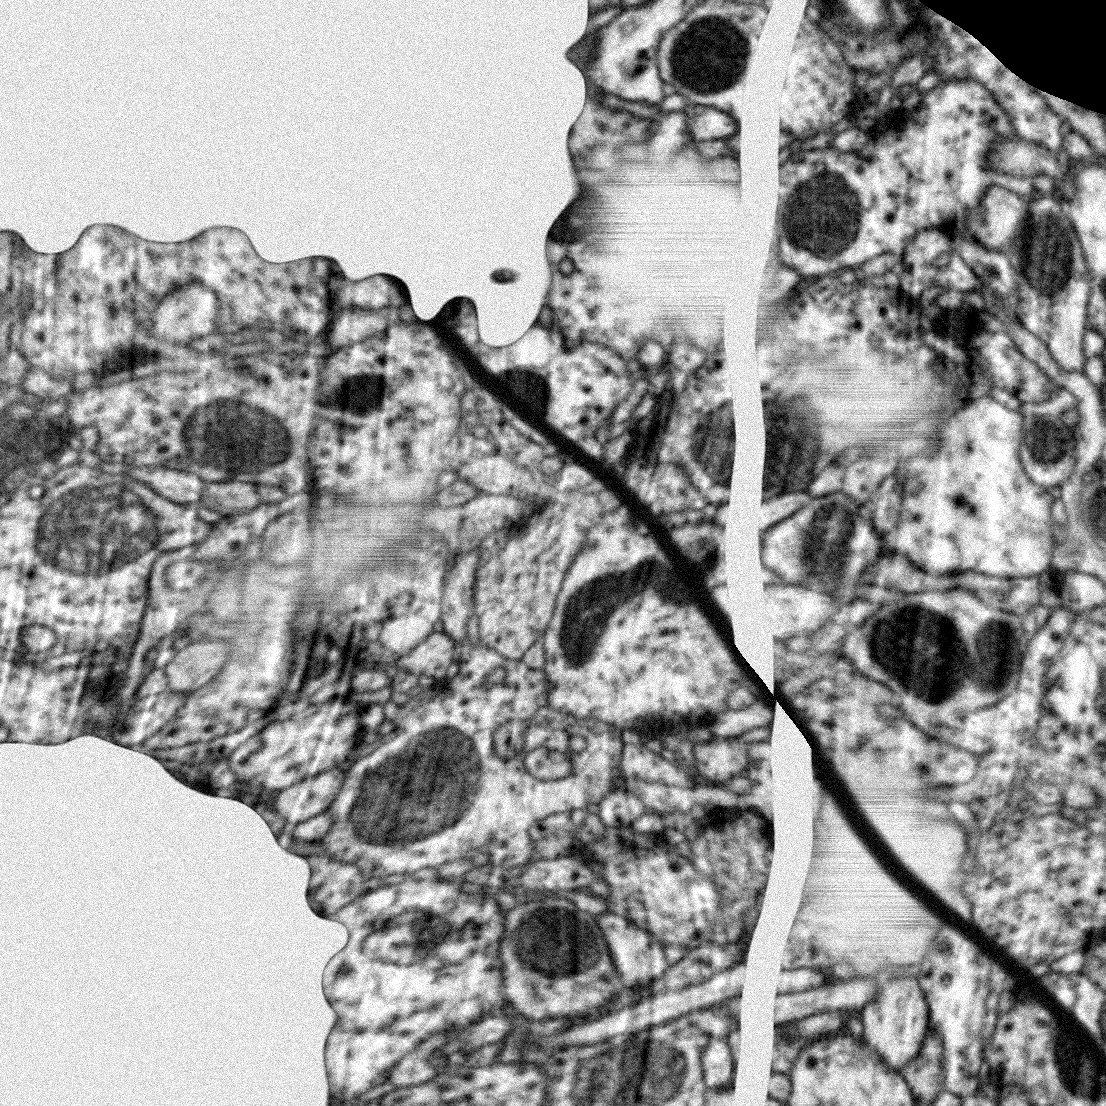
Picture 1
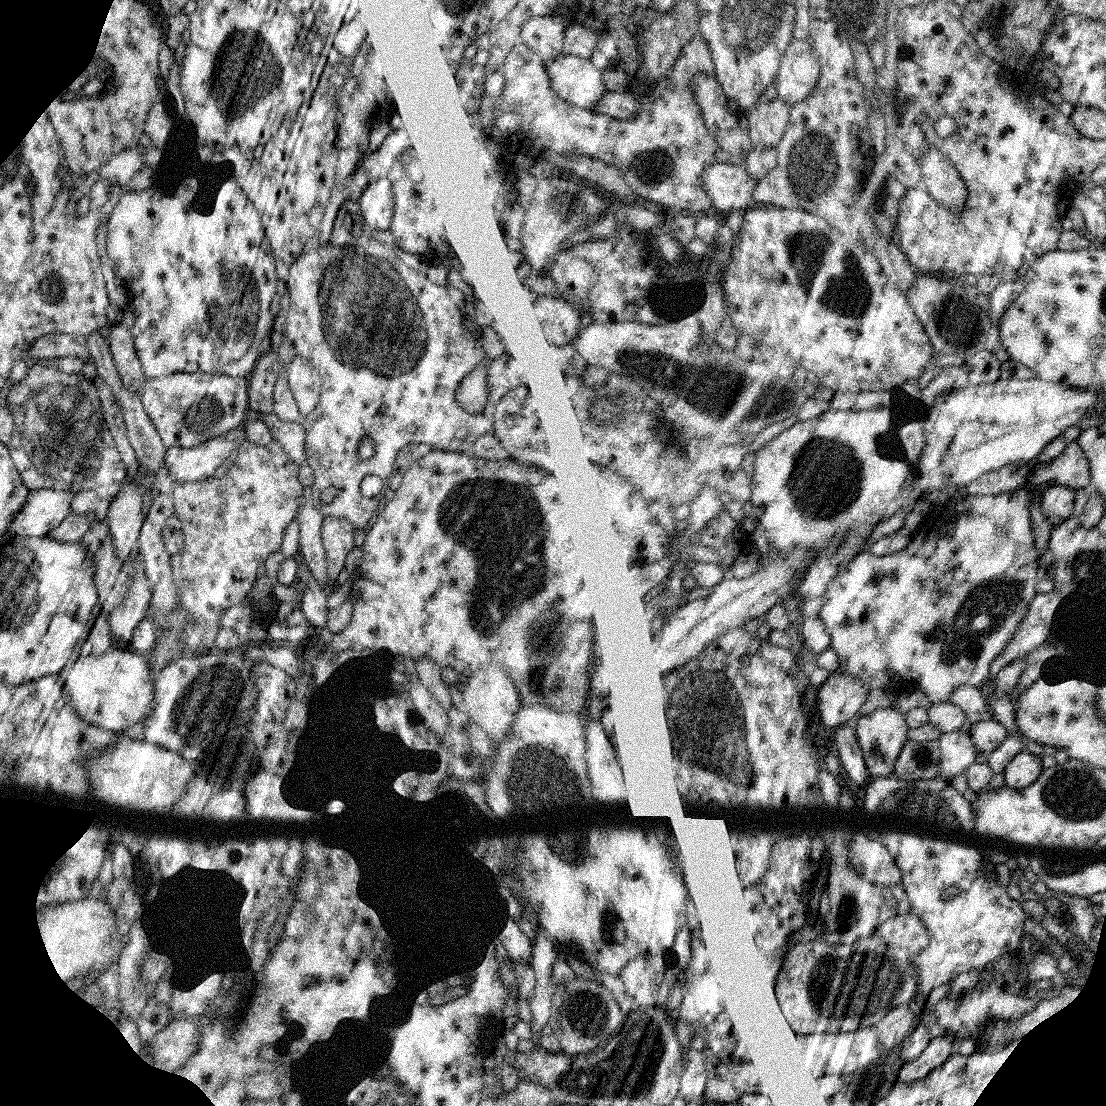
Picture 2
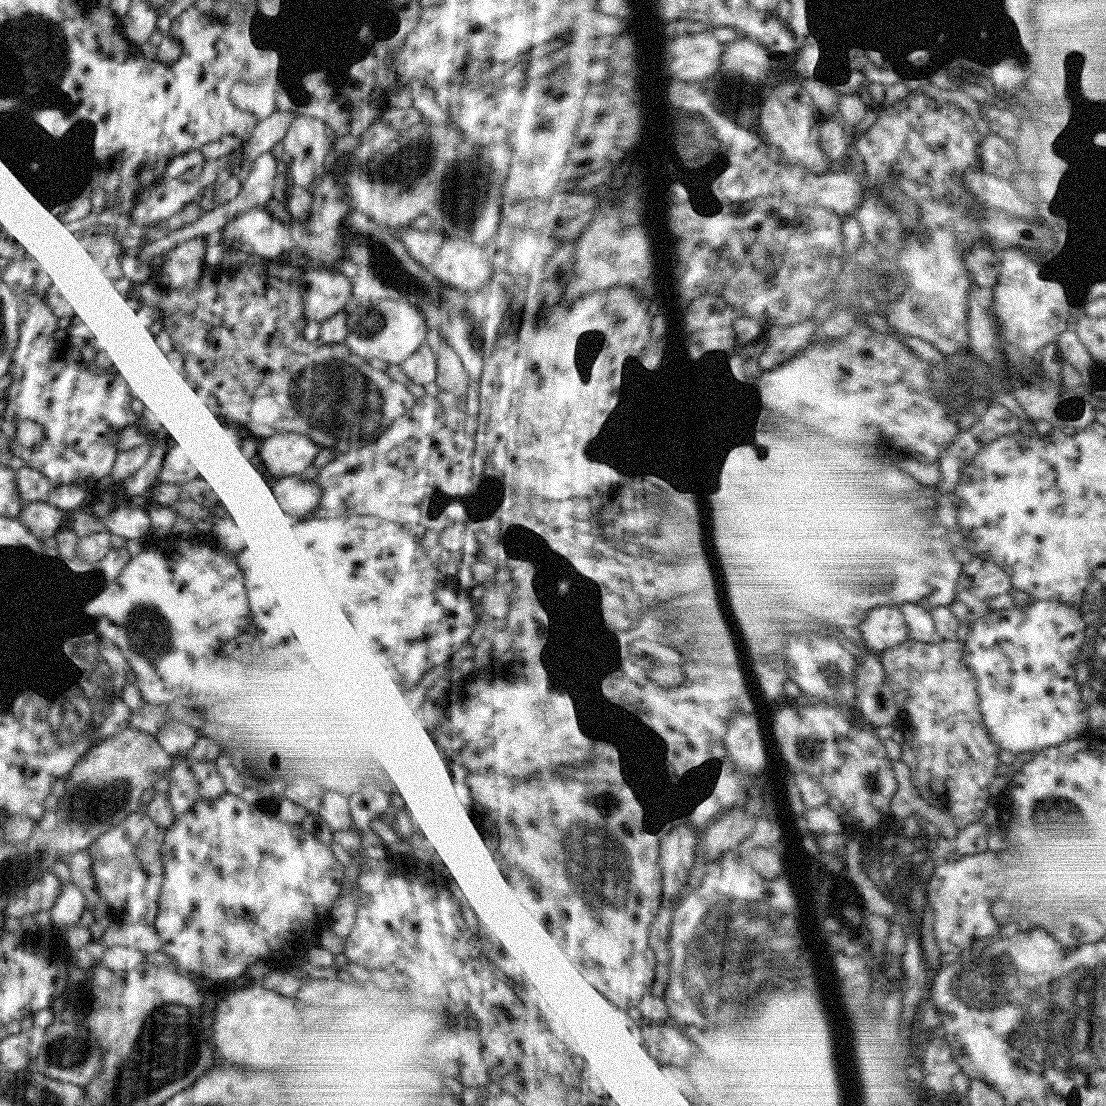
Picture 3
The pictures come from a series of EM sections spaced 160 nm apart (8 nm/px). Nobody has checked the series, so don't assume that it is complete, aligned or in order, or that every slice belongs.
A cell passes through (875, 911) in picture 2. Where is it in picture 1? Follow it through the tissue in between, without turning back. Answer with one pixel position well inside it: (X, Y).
(993, 267)

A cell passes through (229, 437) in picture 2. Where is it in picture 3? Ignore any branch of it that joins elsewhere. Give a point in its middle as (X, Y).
(925, 144)

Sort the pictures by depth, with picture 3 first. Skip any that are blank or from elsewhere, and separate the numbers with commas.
3, 1, 2

